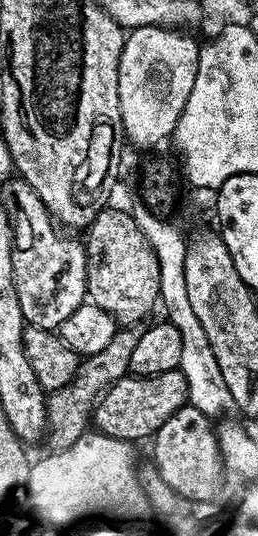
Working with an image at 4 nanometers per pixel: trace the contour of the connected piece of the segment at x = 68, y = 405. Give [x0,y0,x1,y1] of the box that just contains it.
[47,326,142,449]

